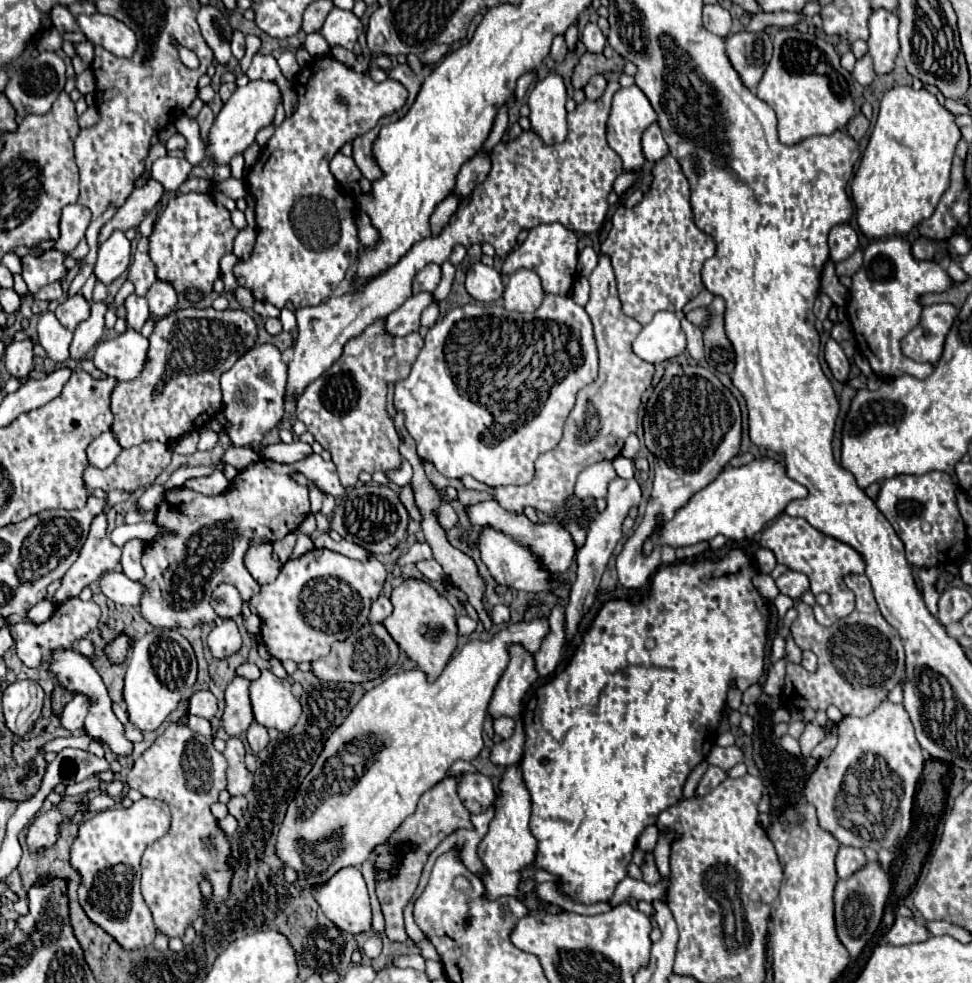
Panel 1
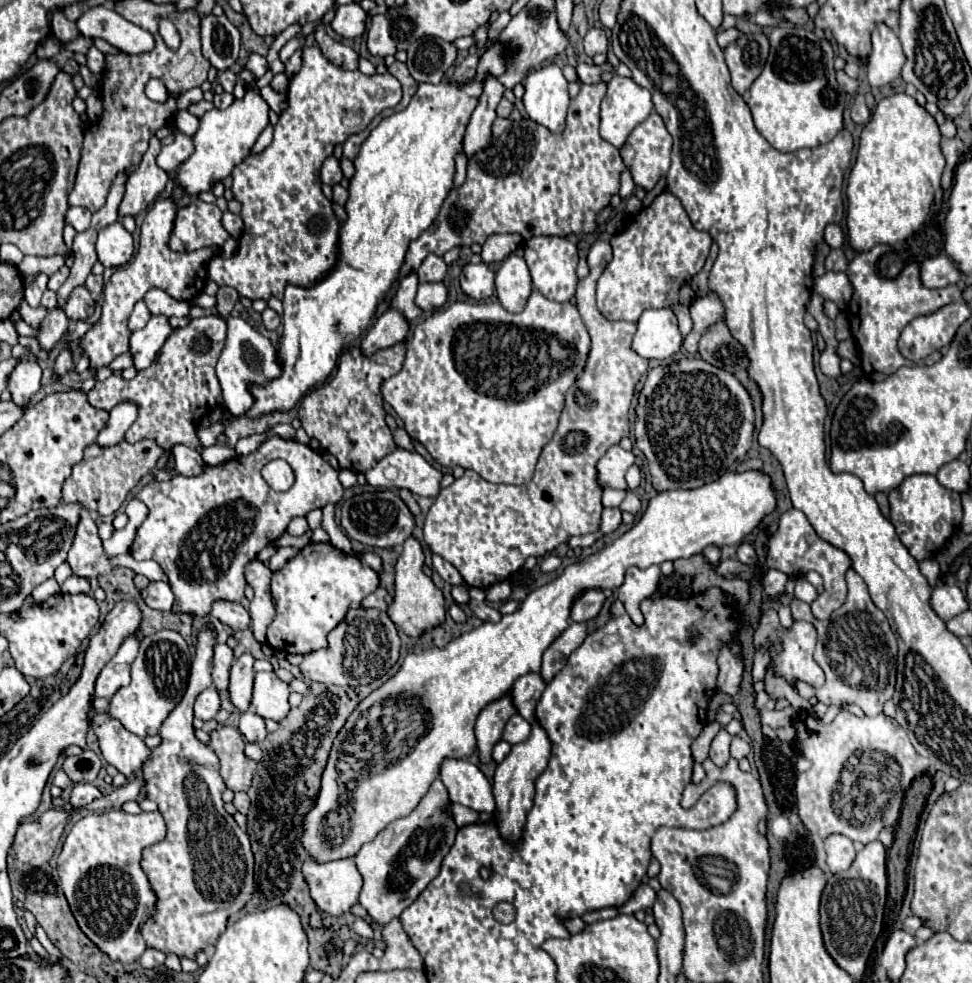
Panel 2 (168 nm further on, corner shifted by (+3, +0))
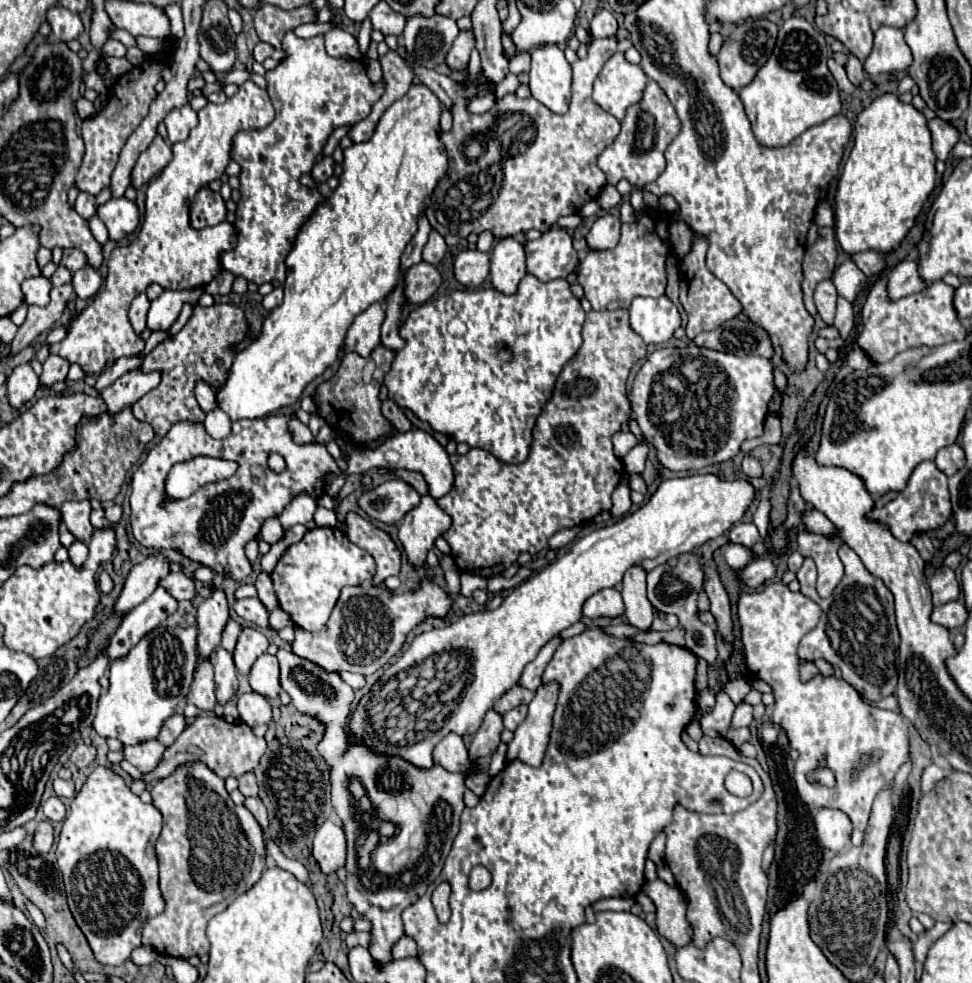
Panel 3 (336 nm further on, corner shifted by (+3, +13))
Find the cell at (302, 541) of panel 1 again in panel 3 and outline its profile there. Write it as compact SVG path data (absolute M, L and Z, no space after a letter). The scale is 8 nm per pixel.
M300 494L284 508L284 512L280 514L280 522L284 530L288 530L294 524L306 524L312 520L314 510L316 510L316 500L312 496Z

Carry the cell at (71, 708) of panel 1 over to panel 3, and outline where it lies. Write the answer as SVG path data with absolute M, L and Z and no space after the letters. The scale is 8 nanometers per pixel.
M158 586L150 598L146 598L130 614L124 616L122 624L110 638L108 658L110 660L124 658L124 654L128 654L128 650L132 650L132 646L138 644L142 636L160 626L176 610L176 606L178 602L164 588Z

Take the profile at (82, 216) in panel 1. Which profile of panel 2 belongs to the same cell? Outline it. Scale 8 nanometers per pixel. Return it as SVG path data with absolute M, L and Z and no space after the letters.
M70 207L66 213L66 221L76 229L76 231L86 231L90 227L90 217L92 213L84 207Z

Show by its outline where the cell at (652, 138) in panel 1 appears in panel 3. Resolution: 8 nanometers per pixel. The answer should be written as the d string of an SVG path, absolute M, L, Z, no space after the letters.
M650 80L644 90L644 98L628 108L618 138L598 158L598 166L604 170L608 184L616 186L622 178L626 178L632 186L642 188L654 182L666 166L664 152L678 132L680 132L680 122L676 118L674 106L670 104L662 88Z

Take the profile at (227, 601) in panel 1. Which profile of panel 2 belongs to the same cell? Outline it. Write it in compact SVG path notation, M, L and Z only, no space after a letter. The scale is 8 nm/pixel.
M216 601L210 611L212 617L220 619L224 625L232 627L234 631L250 629L250 613L240 605L240 603L230 603L230 601Z

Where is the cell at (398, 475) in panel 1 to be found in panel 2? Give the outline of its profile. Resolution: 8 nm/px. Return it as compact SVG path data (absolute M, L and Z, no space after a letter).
M396 449L366 473L366 481L374 487L410 489L420 497L438 497L444 473L430 465L420 453Z

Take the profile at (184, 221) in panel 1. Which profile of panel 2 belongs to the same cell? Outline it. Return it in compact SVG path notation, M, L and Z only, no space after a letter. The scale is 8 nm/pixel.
M192 199L178 211L170 247L174 251L196 251L198 247L224 245L228 231L222 227L222 211L200 199Z

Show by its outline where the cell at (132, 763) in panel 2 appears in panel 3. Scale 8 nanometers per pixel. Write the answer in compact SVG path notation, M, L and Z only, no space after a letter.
M152 740L152 742L140 742L136 746L124 746L122 752L124 752L124 758L140 772L150 772L162 758L164 746L158 740Z

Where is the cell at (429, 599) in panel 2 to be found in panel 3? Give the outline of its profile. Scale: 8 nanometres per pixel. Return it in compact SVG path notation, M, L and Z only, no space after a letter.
M430 494L422 496L420 504L402 518L398 528L398 538L410 566L424 566L426 552L434 546L434 540L450 528L450 522L450 516L438 508Z

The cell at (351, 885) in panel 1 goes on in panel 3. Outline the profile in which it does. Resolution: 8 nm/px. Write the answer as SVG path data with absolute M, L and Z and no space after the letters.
M324 822L316 836L312 856L318 862L322 874L334 874L346 864L346 836L342 826L334 822Z

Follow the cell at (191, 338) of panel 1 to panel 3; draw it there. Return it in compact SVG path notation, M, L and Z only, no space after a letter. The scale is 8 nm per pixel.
M214 304L210 308L196 306L194 314L186 322L186 326L160 342L140 364L142 372L160 372L160 384L148 392L142 400L132 406L132 412L138 420L148 422L158 436L164 436L176 422L204 422L204 412L200 410L194 386L198 380L204 380L212 388L216 382L224 382L224 374L228 374L228 366L232 366L234 352L230 346L234 342L244 340L248 332L248 322L244 312L232 304Z

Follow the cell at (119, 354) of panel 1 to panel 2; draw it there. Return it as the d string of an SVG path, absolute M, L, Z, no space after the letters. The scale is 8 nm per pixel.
M154 315L144 329L132 333L130 351L134 355L134 367L138 371L146 369L154 361L156 353L160 351L160 347L164 345L172 331L174 329L170 327L166 315Z

